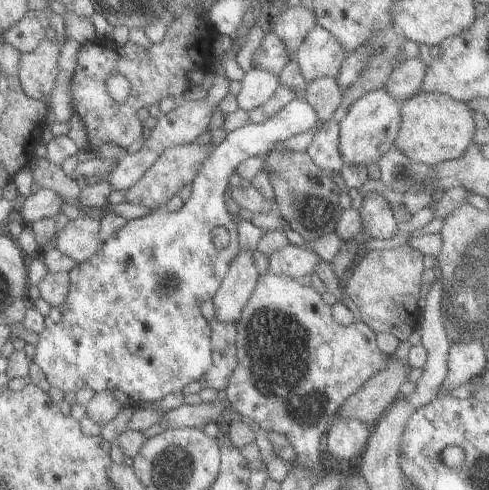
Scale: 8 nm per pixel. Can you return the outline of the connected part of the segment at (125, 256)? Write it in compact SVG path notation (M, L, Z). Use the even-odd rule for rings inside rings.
M293 97L291 102L287 102L281 110L278 110L264 120L257 124L245 123L243 126L226 133L225 138L217 146L214 146L209 153L209 156L201 163L197 170L197 174L193 176L191 183L190 196L185 202L182 202L181 208L175 212L163 211L163 209L156 209L151 213L145 214L142 217L130 219L119 229L113 236L103 241L103 246L91 258L84 260L82 263L76 264L68 270L68 291L61 304L50 307L49 312L44 316L44 327L38 334L37 343L34 345L34 355L31 362L43 372L45 380L49 382L50 386L59 388L62 393L72 392L77 394L80 390L93 390L94 393L100 391L119 390L129 398L136 402L154 403L159 401L170 393L177 393L181 391L187 384L197 381L210 367L212 361L210 360L210 331L205 318L199 311L199 304L216 293L217 287L220 285L221 279L225 276L225 272L229 268L229 262L237 256L239 246L237 242L236 224L231 221L232 216L227 212L224 203L225 188L228 188L229 175L233 174L235 167L239 162L245 158L251 158L251 155L268 153L273 151L273 145L277 142L283 142L291 136L309 130L311 126L315 126L318 122L315 111L305 102L305 99L298 99ZM215 226L223 226L229 234L229 242L225 248L217 250L213 242L211 242L211 230Z

